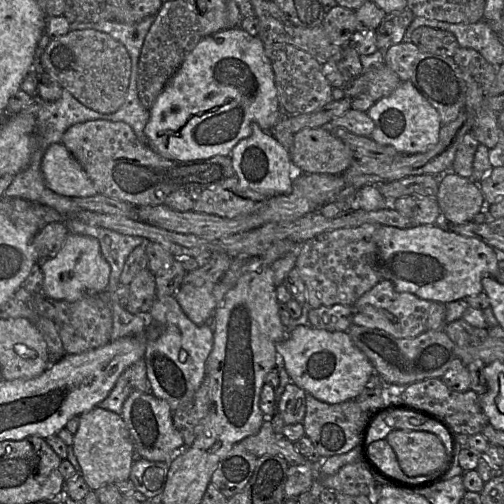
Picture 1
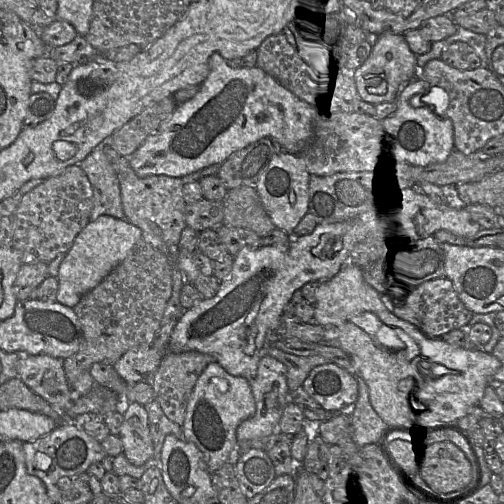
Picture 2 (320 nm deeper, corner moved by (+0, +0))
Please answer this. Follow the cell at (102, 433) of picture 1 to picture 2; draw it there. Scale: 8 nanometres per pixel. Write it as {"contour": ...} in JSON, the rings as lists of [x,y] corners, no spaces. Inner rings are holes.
{"contour":[[[121,402],[119,413],[124,416],[118,434],[123,443],[122,453],[132,464],[142,466],[153,456],[153,442],[147,412],[139,403]]]}

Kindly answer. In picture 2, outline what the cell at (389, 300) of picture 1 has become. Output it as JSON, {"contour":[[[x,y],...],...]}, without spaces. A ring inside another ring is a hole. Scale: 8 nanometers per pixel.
{"contour":[[[446,277],[428,280],[415,285],[403,292],[403,304],[415,316],[424,330],[424,337],[442,337],[448,332],[463,329],[467,326],[473,316],[459,298],[453,283]]]}

